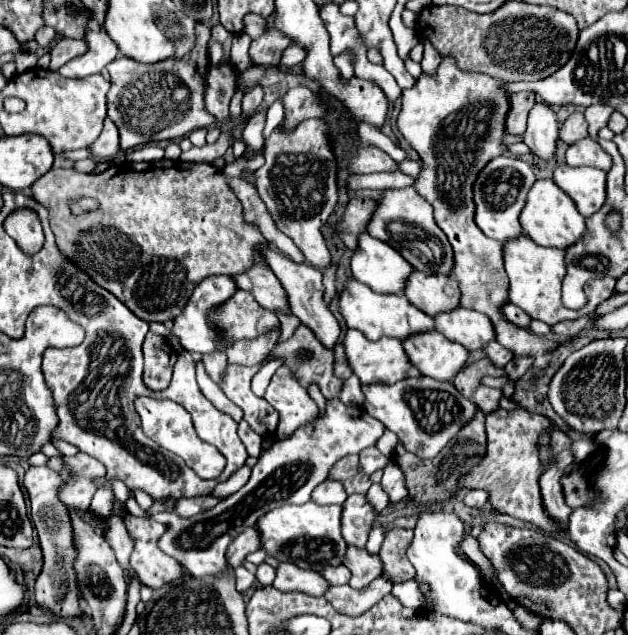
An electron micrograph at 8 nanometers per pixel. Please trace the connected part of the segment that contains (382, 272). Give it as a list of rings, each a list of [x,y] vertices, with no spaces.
[[[361,233],[359,247],[351,259],[351,271],[357,281],[369,285],[375,293],[403,293],[413,267],[389,245],[369,233]]]

